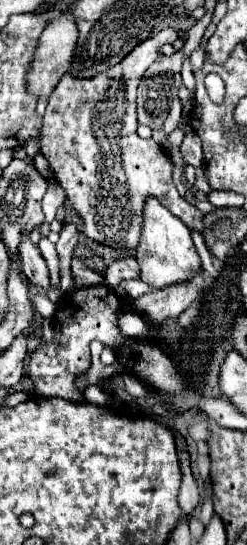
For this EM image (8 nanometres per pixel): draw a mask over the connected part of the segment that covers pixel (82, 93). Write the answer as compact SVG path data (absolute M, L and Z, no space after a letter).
M172 27L160 29L156 35L150 39L138 43L120 63L112 65L110 69L90 77L90 79L80 79L70 73L66 73L56 89L52 91L42 123L42 153L48 157L56 181L62 185L66 191L72 207L84 221L84 233L86 237L116 247L116 249L134 249L138 245L140 229L142 229L142 207L148 195L154 195L162 201L162 205L182 219L188 227L202 231L202 217L204 213L198 211L194 205L184 201L172 181L172 159L162 147L154 141L144 141L138 137L136 127L136 89L138 83L144 75L144 71L162 57L160 47L166 43L174 43L178 33Z

